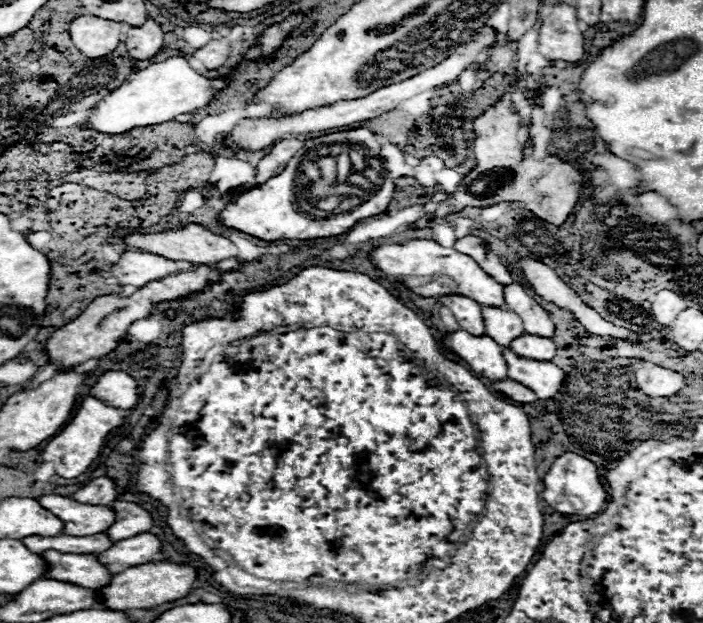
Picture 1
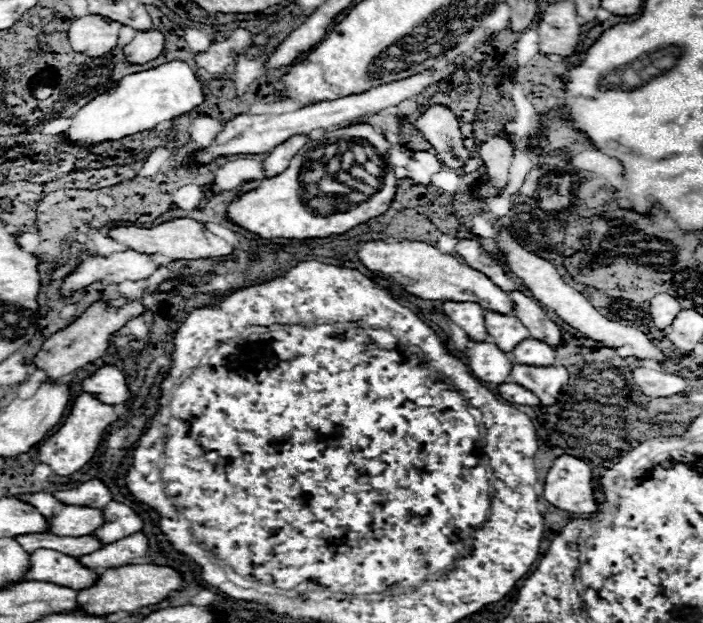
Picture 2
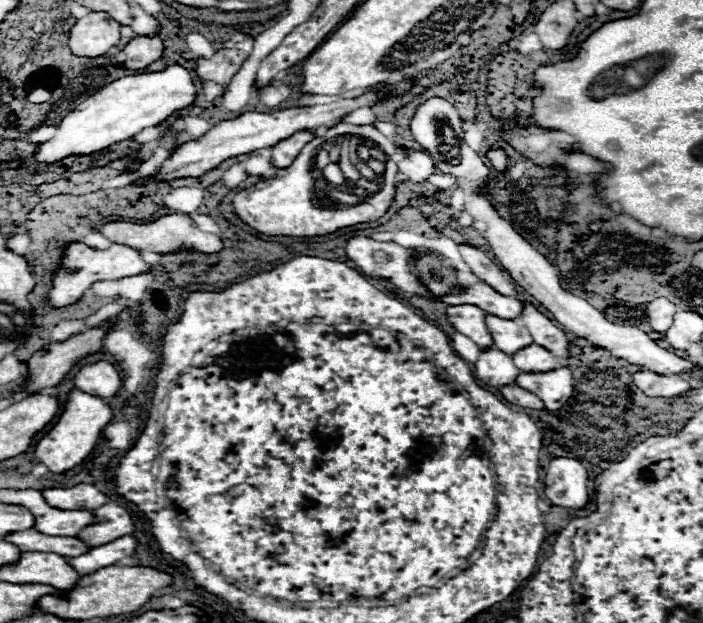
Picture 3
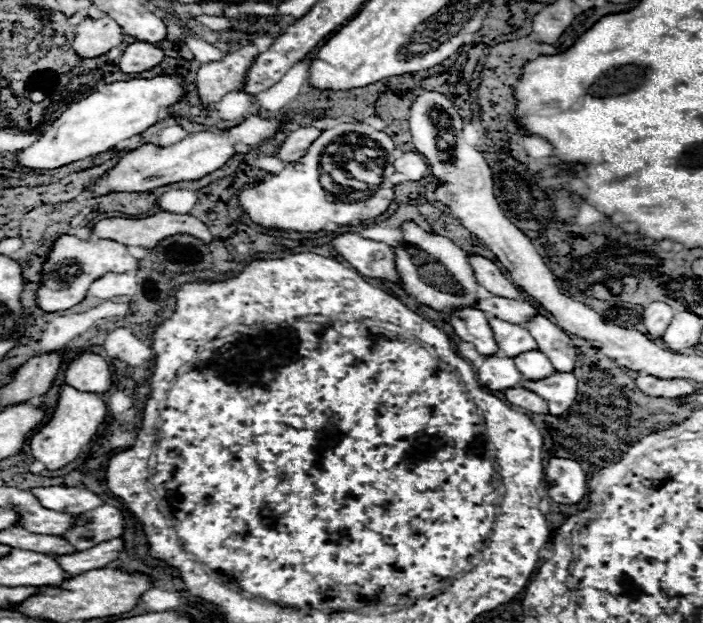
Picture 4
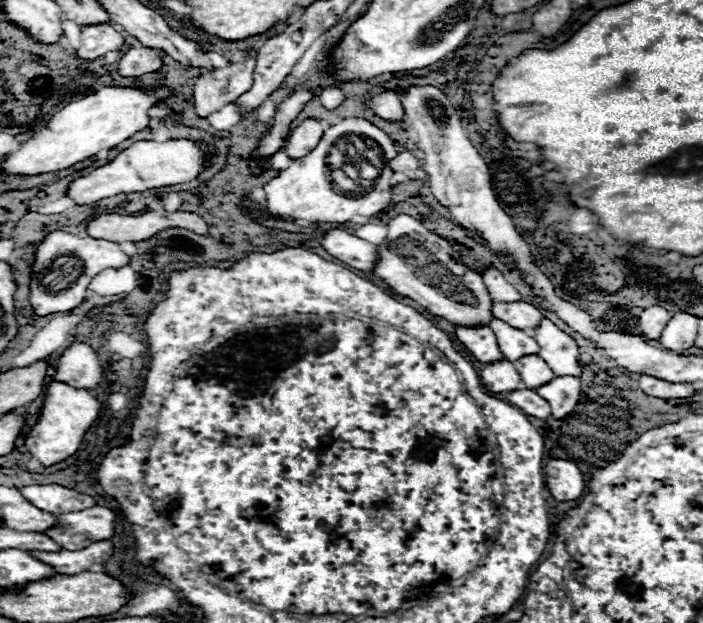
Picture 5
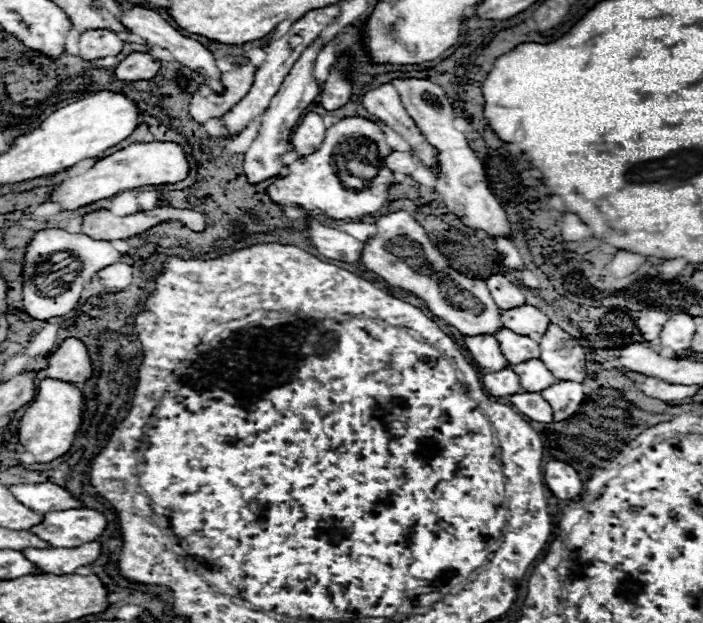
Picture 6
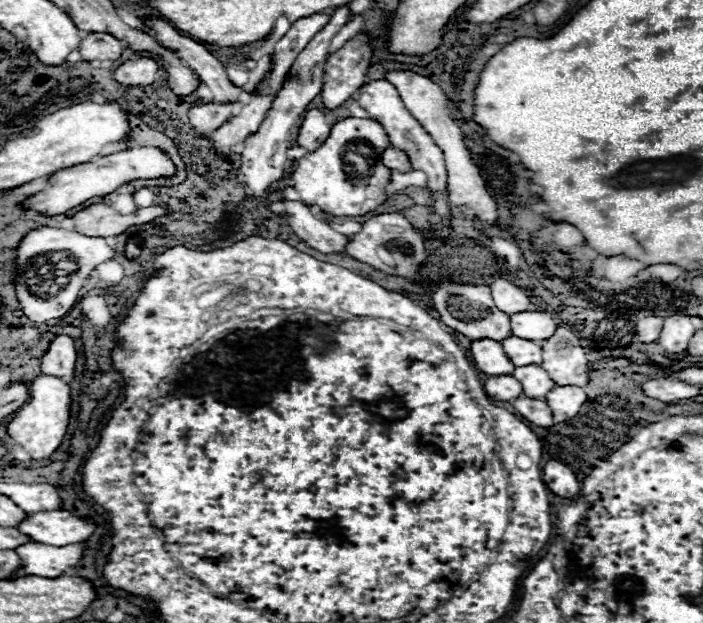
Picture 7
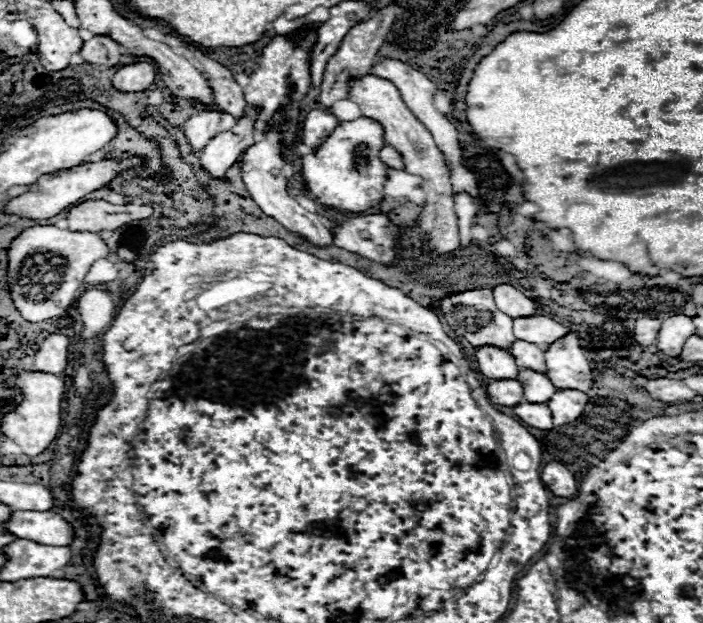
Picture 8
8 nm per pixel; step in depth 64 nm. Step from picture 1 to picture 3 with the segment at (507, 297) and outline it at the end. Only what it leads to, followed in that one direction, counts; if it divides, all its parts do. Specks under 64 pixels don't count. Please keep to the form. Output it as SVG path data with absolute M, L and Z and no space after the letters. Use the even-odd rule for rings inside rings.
M524 300L524 310L520 314L520 320L530 330L534 342L548 348L558 358L558 364L566 366L566 358L568 358L566 334L550 318L546 318L542 312L538 312L534 308L534 304L530 304L526 300Z

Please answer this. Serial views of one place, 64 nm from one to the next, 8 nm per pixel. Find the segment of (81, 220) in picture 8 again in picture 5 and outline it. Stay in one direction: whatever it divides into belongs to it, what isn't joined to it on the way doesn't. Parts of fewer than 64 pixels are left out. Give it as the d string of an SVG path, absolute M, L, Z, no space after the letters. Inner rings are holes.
M166 210L144 212L144 214L138 214L138 216L102 214L102 216L88 222L86 232L92 238L102 238L102 240L112 240L112 242L142 242L142 240L150 240L158 232L164 232L164 230L170 230L170 228L184 228L184 230L190 230L190 232L194 232L198 236L208 234L208 226L200 216L196 216L192 212L166 212Z

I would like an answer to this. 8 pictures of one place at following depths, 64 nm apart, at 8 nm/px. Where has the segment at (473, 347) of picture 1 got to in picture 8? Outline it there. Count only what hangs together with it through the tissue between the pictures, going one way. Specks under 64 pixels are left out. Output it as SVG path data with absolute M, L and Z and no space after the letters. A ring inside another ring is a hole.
M494 380L486 386L488 398L498 406L516 406L522 400L522 384L518 380Z

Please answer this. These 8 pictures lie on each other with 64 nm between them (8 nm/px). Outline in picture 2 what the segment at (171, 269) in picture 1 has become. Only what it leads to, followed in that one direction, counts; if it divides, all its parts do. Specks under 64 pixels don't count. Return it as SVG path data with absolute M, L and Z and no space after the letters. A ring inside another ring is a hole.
M136 250L116 252L110 258L88 256L88 258L84 258L82 266L66 278L62 292L68 294L68 292L84 288L96 280L112 282L112 284L120 284L124 280L132 280L132 282L146 280L160 268L162 266L156 264L152 260L152 256L136 252Z

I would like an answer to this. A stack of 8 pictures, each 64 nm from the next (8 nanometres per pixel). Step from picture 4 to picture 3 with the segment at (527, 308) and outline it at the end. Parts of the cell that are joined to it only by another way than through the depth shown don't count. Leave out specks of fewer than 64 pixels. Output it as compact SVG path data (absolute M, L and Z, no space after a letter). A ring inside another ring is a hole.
M478 280L476 284L458 286L454 292L444 294L440 300L444 304L476 304L484 308L484 312L500 316L500 318L508 318L508 320L518 318L522 312L520 300L512 296L502 296L500 292L496 292L492 286L484 284L482 280Z

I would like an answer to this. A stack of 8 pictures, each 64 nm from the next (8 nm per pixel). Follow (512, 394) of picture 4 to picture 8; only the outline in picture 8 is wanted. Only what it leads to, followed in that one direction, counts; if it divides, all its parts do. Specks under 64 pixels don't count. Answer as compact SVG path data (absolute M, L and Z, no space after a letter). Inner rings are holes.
M520 402L518 406L514 406L514 414L528 426L540 428L540 430L552 430L552 412L548 408L548 404L532 404L532 402Z

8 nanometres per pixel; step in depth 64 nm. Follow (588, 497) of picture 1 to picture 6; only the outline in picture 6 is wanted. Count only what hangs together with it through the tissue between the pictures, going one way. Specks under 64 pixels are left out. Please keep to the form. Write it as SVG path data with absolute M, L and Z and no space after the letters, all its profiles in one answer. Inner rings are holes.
M552 460L544 466L544 482L560 500L572 500L580 496L584 488L580 474L570 464L560 460Z

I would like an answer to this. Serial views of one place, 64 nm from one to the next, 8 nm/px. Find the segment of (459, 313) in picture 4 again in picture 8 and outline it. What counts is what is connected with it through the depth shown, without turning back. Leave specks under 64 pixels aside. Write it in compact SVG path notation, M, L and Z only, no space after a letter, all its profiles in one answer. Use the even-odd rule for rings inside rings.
M480 346L476 348L476 360L478 360L478 368L486 378L494 378L494 380L506 380L506 378L514 378L518 374L518 366L514 362L514 358L496 346Z

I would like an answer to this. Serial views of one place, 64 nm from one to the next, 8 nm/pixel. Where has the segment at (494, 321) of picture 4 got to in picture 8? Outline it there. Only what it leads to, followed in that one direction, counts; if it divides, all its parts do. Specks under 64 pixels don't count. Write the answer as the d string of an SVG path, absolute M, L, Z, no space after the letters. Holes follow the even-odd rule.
M516 340L510 346L510 354L514 356L518 368L532 368L536 372L546 372L544 350L540 350L536 344L528 344L524 340Z

